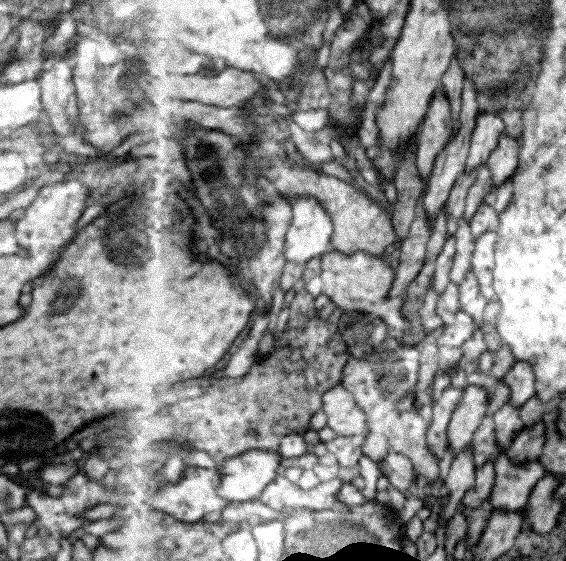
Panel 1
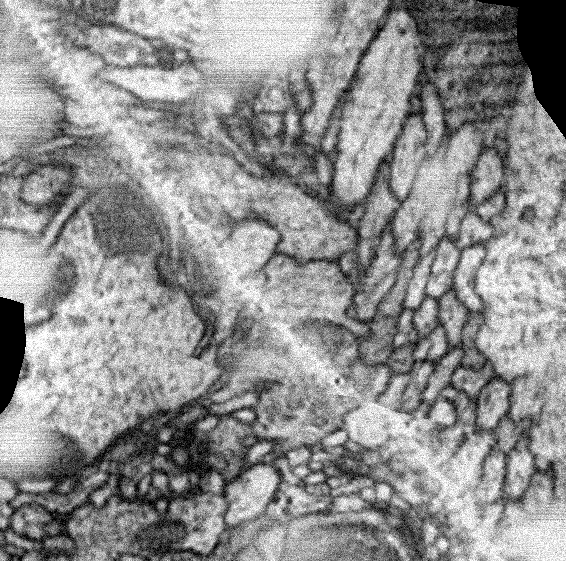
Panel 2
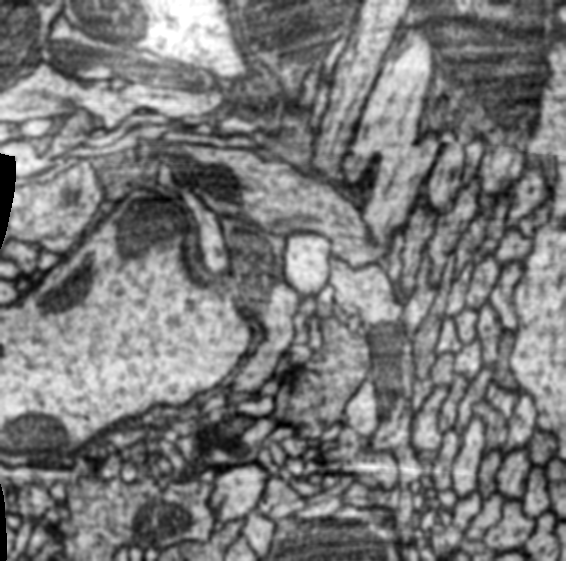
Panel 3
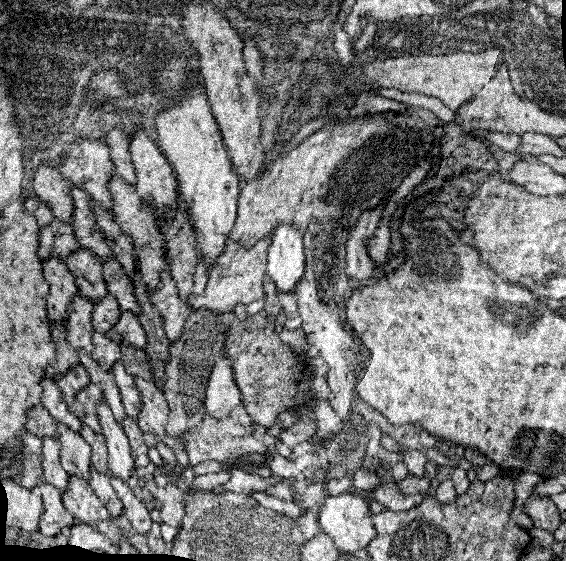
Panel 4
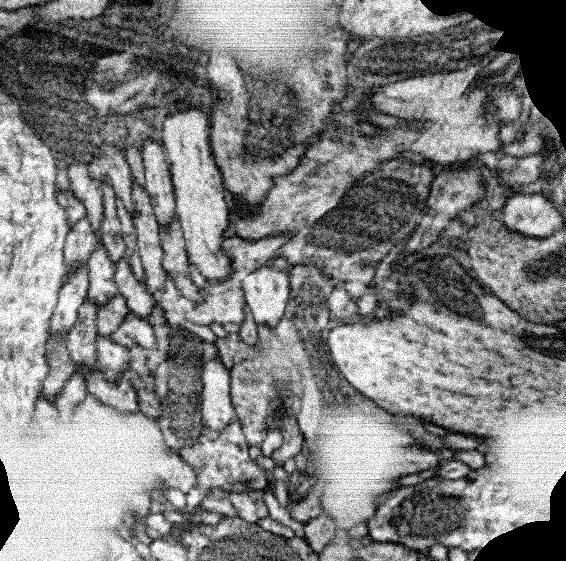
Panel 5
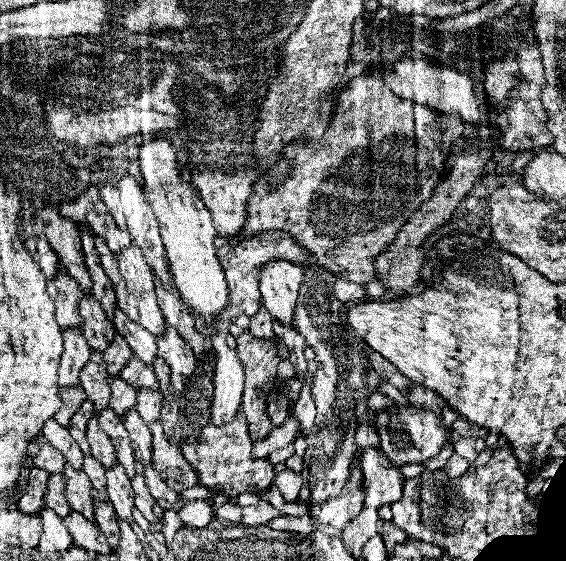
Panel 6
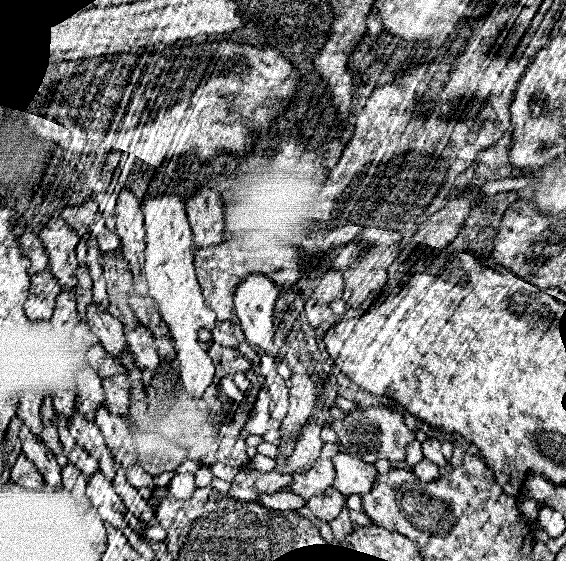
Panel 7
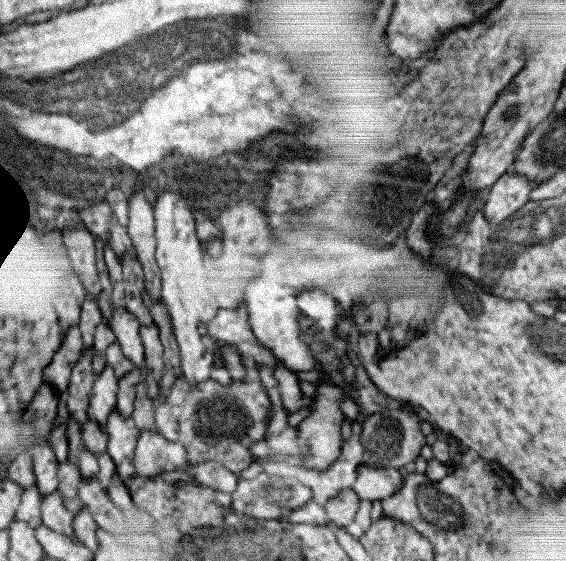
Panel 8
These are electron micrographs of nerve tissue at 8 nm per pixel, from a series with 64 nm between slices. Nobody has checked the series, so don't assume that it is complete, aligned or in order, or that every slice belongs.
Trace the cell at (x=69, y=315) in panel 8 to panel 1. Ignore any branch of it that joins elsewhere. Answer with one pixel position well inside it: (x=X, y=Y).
(x=486, y=220)

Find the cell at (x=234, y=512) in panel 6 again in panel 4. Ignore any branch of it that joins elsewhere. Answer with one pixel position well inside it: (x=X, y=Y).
(x=209, y=482)

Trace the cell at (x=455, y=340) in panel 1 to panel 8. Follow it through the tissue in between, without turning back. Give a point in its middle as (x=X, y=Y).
(x=102, y=402)

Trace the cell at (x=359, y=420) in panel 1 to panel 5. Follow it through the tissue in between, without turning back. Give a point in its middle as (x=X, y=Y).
(x=217, y=407)

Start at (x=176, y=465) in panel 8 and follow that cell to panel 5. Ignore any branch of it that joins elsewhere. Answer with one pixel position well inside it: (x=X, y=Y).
(x=173, y=472)

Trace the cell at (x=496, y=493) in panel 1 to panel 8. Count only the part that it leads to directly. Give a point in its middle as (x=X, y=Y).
(x=66, y=550)

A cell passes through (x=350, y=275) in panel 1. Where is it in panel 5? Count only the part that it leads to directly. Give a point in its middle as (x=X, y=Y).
(x=223, y=305)

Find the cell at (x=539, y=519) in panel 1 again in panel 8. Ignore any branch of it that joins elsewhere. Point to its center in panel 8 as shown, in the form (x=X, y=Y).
(x=25, y=553)

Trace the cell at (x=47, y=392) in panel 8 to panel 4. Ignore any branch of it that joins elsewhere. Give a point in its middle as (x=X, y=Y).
(x=66, y=357)

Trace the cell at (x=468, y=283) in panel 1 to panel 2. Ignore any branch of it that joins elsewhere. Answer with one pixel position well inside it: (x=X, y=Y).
(x=453, y=314)

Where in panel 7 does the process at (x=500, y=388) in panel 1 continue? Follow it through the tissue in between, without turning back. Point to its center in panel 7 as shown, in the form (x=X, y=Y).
(x=77, y=457)

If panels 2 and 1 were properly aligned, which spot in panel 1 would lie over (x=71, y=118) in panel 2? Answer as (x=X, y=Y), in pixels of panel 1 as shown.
(x=91, y=136)

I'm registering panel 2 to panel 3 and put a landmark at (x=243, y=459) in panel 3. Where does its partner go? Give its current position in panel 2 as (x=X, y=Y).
(x=243, y=466)

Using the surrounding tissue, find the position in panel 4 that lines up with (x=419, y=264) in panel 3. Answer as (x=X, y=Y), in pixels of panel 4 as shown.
(x=174, y=248)

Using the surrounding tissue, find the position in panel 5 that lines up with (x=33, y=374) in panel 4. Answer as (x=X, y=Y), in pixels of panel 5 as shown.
(x=27, y=382)

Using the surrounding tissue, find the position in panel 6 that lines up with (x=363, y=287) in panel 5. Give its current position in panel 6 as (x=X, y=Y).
(x=373, y=264)

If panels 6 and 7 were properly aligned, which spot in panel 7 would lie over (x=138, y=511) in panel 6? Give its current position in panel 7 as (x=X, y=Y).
(x=121, y=504)

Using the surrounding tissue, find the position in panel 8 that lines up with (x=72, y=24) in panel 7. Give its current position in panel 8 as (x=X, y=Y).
(x=55, y=37)

